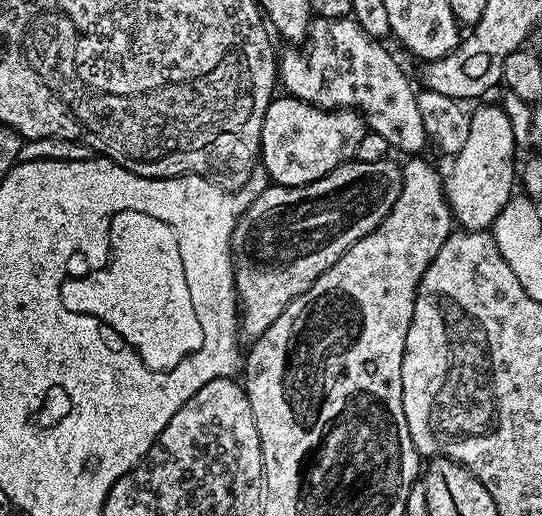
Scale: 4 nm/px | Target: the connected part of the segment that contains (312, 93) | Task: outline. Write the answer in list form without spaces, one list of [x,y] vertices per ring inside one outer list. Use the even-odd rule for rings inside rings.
[[[352,17],[347,19],[319,19],[314,18],[309,25],[309,33],[307,36],[307,46],[304,48],[305,55],[301,52],[302,48],[297,45],[289,45],[286,46],[286,51],[283,50],[279,55],[279,83],[283,88],[286,87],[288,94],[292,96],[294,99],[301,99],[304,103],[310,103],[311,105],[315,105],[316,107],[324,107],[326,109],[352,109],[358,112],[362,119],[365,120],[366,128],[369,131],[374,131],[375,133],[379,133],[379,137],[383,137],[383,141],[387,141],[390,145],[390,148],[394,152],[402,151],[405,154],[405,157],[417,157],[422,154],[421,151],[424,147],[427,147],[429,143],[429,138],[427,137],[427,133],[423,129],[423,117],[419,117],[419,105],[417,104],[417,91],[415,87],[412,87],[409,84],[409,79],[405,76],[405,71],[400,67],[399,64],[393,60],[393,55],[388,51],[387,48],[381,47],[382,45],[378,40],[373,39],[367,33],[363,33],[363,29],[359,26],[359,24],[354,21]]]

